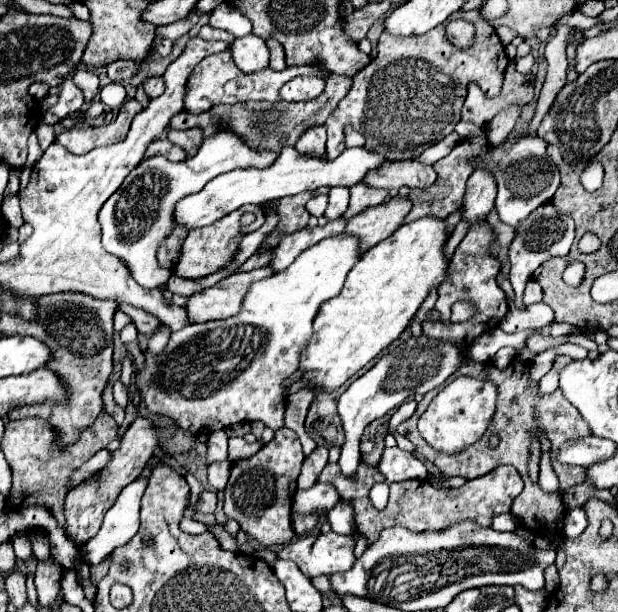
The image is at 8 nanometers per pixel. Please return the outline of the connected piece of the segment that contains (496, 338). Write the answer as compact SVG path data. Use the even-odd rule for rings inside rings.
M497 327L473 341L469 349L469 358L476 362L488 362L502 347L523 348L529 332L533 332L533 330L523 330L519 334L506 334Z

